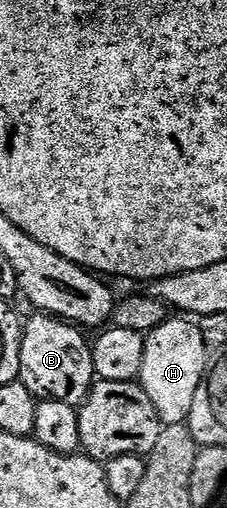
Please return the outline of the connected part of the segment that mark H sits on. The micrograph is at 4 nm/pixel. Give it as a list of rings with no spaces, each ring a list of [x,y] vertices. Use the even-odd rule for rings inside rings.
[[[169,319],[152,333],[146,334],[143,343],[145,355],[137,378],[164,426],[186,422],[193,407],[193,395],[197,395],[197,387],[205,375],[209,360],[209,350],[198,324],[191,319],[179,320],[183,321]]]

